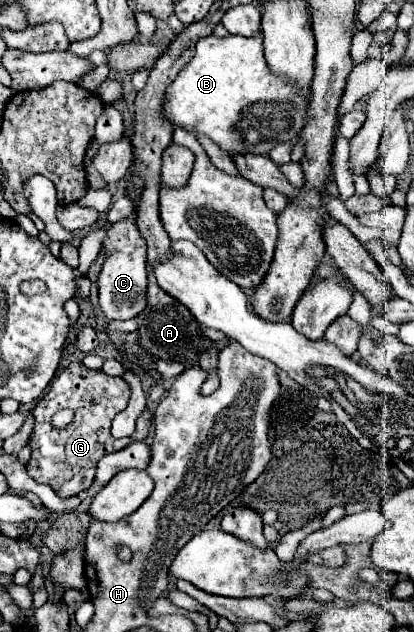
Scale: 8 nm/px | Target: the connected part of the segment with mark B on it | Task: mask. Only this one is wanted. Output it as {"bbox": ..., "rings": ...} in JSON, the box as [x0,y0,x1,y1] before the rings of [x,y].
{"bbox":[164,33,306,155],"rings":[[[256,33],[252,37],[202,37],[196,43],[192,61],[168,87],[164,113],[176,127],[208,135],[228,155],[242,151],[266,155],[274,145],[300,135],[306,107],[306,97],[286,77],[278,77],[268,69],[262,33]]]}

